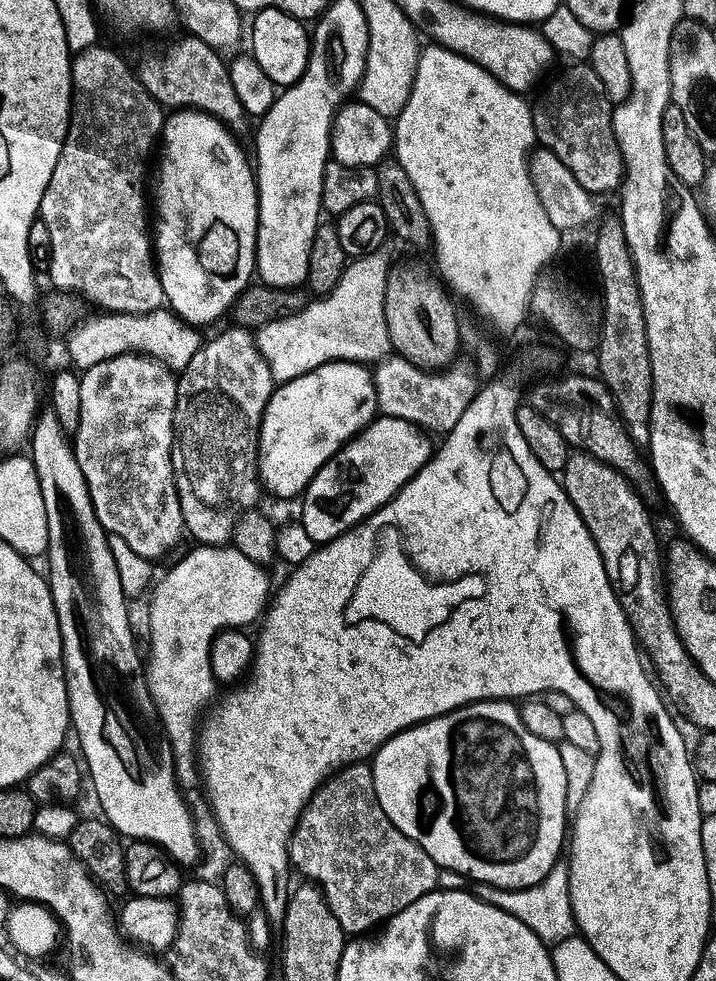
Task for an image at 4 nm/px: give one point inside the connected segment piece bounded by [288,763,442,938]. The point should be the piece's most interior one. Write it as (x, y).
(368, 871)

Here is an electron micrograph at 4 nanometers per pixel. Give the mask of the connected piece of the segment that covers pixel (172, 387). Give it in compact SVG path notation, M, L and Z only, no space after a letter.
M115 356L85 371L80 376L80 385L82 408L78 430L74 434L74 447L98 522L102 522L109 536L124 538L135 554L158 562L163 556L170 555L179 546L180 539L186 536L182 502L178 498L172 465L174 410L178 402L177 373L149 356Z

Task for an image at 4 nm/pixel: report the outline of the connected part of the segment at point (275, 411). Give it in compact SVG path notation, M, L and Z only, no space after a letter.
M337 362L327 364L318 370L314 370L310 374L300 376L297 380L290 380L281 383L276 391L272 393L270 402L266 406L266 414L262 422L262 430L260 431L260 483L265 493L273 492L280 500L292 500L303 497L308 491L310 482L318 474L318 470L322 470L322 466L326 466L326 462L330 462L337 456L339 452L346 447L355 436L365 432L371 426L373 420L377 419L378 409L376 406L376 377L371 371L368 372L362 365L357 362Z

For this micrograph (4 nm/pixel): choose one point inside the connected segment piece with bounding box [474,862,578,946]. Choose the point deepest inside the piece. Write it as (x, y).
(546, 909)

